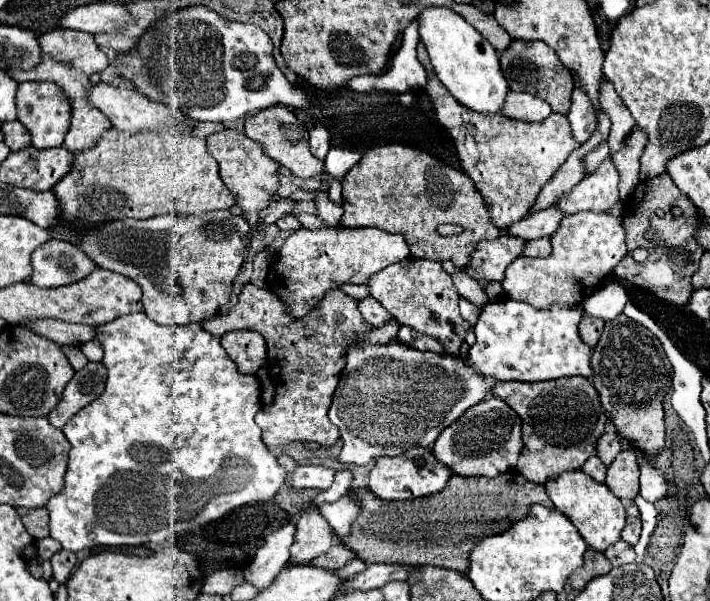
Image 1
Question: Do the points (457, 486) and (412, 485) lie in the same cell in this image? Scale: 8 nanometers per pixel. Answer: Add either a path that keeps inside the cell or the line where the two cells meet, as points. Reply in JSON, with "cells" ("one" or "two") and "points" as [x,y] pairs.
{"cells":"two","points":[[369,489],[373,496],[382,498],[384,501],[419,499],[442,491],[453,474]]}

